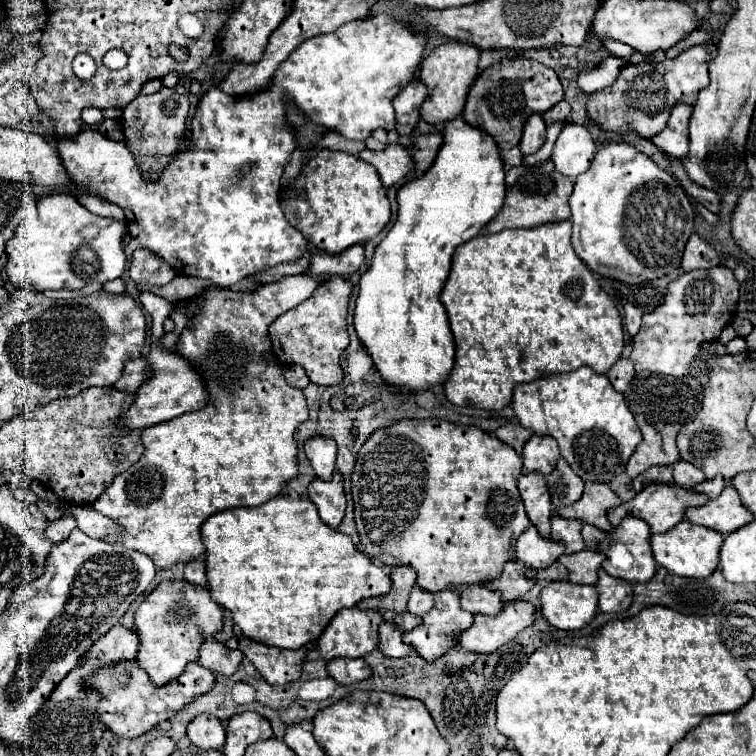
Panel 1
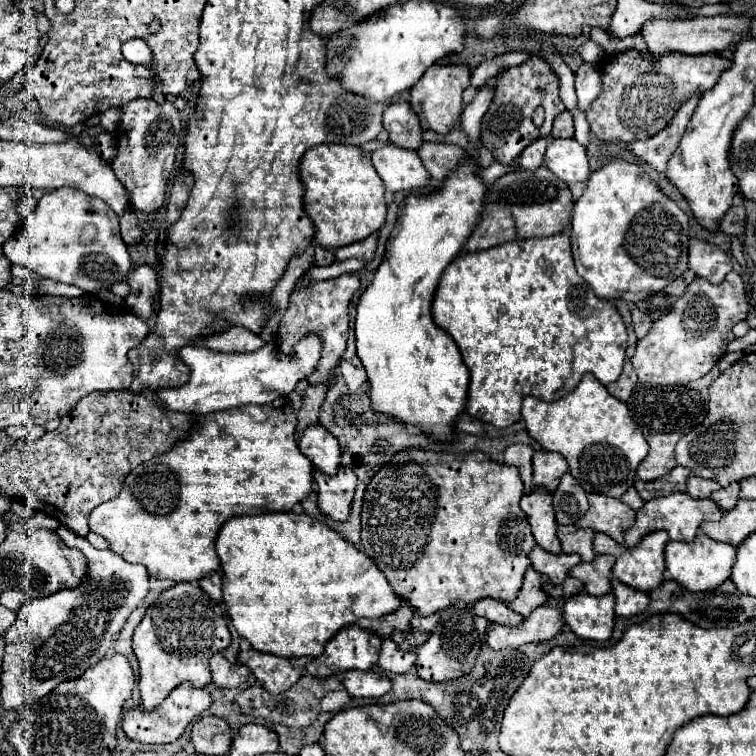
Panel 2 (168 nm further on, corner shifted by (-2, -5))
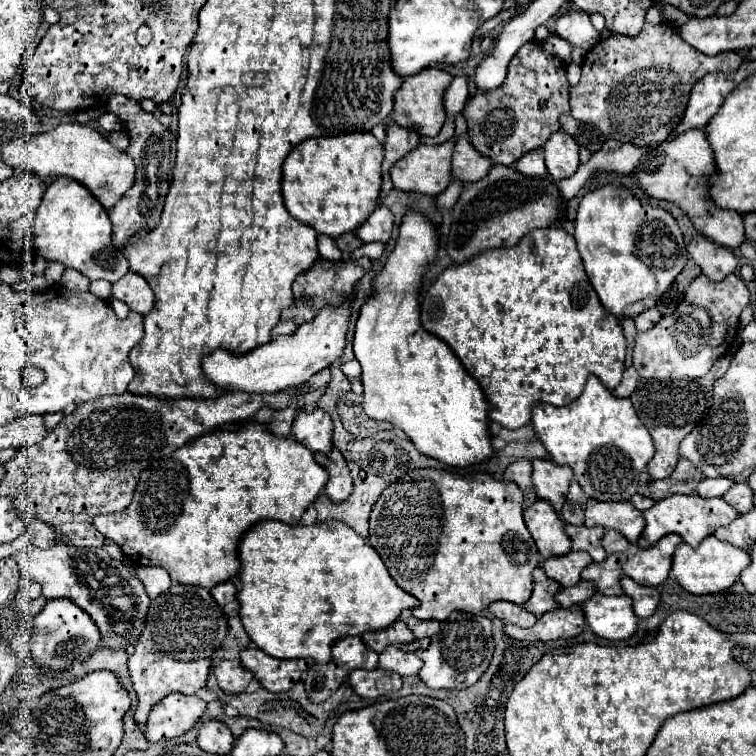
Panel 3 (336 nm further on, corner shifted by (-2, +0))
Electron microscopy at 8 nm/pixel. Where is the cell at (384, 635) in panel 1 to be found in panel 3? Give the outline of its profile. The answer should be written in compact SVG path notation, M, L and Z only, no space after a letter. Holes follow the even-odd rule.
M389 646L381 656L379 656L379 666L383 670L397 672L399 676L415 676L419 674L423 662L413 654L413 652L403 652L397 646Z

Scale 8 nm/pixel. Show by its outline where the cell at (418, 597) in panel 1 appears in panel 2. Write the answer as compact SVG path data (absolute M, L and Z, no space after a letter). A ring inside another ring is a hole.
M435 613L435 615L427 615L427 617L413 615L413 619L411 619L411 625L413 625L415 629L419 629L419 631L427 631L427 633L431 633L431 631L435 629L437 621L439 621L439 615L437 615L437 613Z

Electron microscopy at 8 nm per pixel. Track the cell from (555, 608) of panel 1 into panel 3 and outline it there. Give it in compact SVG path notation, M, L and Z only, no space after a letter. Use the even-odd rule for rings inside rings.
M595 594L583 604L587 626L605 640L627 640L637 632L637 616L629 596Z

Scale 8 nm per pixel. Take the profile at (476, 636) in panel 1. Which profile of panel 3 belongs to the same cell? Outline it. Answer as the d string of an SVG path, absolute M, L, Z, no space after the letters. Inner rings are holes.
M557 608L543 614L533 628L519 628L513 624L505 624L505 634L515 640L535 640L535 642L549 642L559 638L573 638L579 636L585 628L583 608Z

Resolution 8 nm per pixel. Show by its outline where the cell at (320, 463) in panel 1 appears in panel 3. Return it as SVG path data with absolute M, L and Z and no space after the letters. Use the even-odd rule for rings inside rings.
M321 408L313 410L313 412L305 412L301 410L291 426L291 436L301 442L303 446L307 446L311 452L321 452L321 454L329 454L331 452L331 436L333 436L333 422L331 416L327 412L323 412Z

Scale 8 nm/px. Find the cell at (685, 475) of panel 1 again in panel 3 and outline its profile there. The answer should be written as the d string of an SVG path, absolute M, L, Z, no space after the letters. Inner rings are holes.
M703 478L697 486L697 494L703 498L723 496L735 482L731 478Z

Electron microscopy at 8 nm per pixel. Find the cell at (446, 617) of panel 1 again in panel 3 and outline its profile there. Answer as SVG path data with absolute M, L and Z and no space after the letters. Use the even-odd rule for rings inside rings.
M461 614L459 620L455 622L443 622L439 634L431 638L431 646L427 650L419 650L417 656L423 660L419 678L429 688L445 688L445 690L469 688L481 678L493 656L491 620L485 616L475 616L475 620L469 620L469 616Z

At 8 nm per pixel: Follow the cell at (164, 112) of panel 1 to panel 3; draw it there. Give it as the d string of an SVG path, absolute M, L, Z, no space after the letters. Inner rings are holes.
M111 94L105 106L109 112L121 118L125 130L129 132L131 144L127 152L137 164L137 182L135 186L123 196L123 200L109 212L113 224L113 246L123 248L131 242L133 236L139 232L151 232L161 218L163 202L169 190L169 152L171 152L171 132L163 128L163 124L153 116L139 108L139 104L127 96Z

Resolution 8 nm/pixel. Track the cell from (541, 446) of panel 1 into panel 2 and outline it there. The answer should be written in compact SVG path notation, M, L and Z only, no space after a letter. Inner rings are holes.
M535 451L533 455L533 487L545 487L547 491L553 491L559 485L559 479L563 473L567 473L567 461L559 453L547 453L547 451Z

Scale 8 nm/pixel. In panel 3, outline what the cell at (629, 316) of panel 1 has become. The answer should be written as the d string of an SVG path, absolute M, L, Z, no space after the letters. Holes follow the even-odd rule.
M649 308L645 312L641 312L637 318L635 318L635 324L637 324L637 332L645 332L649 328L653 328L657 322L661 320L661 312L657 308Z

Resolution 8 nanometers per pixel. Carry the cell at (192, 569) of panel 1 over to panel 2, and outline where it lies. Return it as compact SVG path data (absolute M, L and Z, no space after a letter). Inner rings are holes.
M215 571L211 577L203 577L199 579L199 585L215 599L215 601L221 601L221 573Z

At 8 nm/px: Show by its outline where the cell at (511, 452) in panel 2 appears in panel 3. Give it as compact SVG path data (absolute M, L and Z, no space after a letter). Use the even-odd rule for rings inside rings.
M517 460L517 462L513 462L505 470L503 478L507 482L515 482L519 486L519 490L525 496L525 506L531 506L537 500L537 496L533 492L533 484L531 484L531 462L529 460Z

